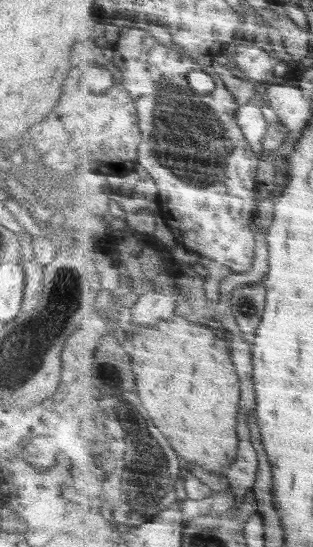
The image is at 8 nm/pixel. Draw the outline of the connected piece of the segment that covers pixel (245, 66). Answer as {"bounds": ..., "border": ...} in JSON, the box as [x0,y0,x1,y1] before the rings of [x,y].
{"bounds":[233,41,278,83],"border":[[[256,41],[251,44],[241,44],[233,55],[236,65],[250,79],[257,82],[276,83],[278,58],[265,51]]]}

